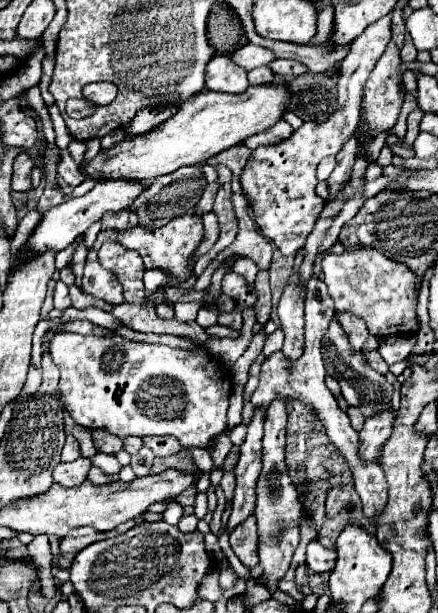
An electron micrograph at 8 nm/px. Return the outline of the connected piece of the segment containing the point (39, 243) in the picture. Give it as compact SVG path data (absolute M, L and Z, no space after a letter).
M100 179L96 183L96 187L90 193L86 193L84 197L64 201L62 205L46 211L42 217L42 225L38 225L38 229L34 231L34 237L30 237L30 245L34 245L34 249L38 249L38 253L44 253L46 249L60 251L60 249L68 247L72 243L72 239L76 239L80 233L84 233L92 223L100 221L100 217L104 213L122 211L122 209L130 207L144 189L146 189L146 185L142 181L134 181L134 179L128 179L128 181L126 179Z

